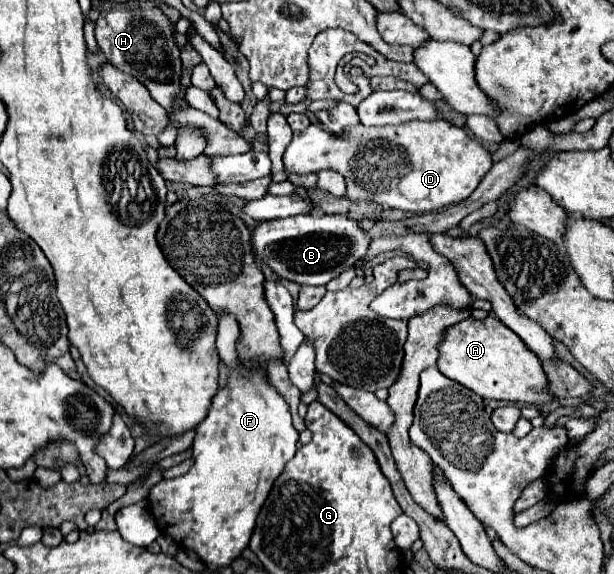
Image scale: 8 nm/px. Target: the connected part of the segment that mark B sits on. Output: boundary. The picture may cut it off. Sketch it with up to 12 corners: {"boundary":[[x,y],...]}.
{"boundary":[[344,214],[260,222],[252,244],[280,278],[324,286],[366,258]]}

